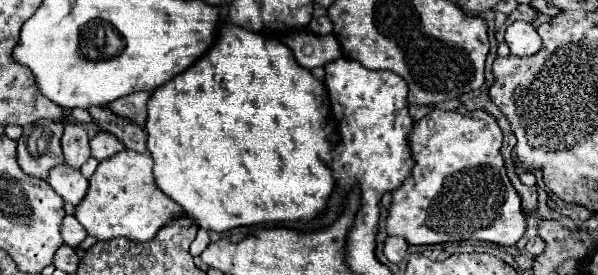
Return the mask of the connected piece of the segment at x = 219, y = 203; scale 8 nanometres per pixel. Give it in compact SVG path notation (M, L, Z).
M222 20L218 24L218 34L214 40L214 46L208 48L208 52L198 58L192 68L184 70L164 86L158 86L150 100L148 100L148 116L146 116L146 134L148 134L148 152L154 160L154 180L158 188L178 202L190 218L196 218L198 226L204 230L214 230L214 232L226 232L230 228L238 226L252 226L252 224L262 224L262 222L290 222L290 220L312 220L316 214L320 214L326 208L326 200L334 188L334 178L330 170L330 156L334 148L334 134L337 122L329 120L326 106L322 102L328 102L326 88L320 80L316 80L310 70L298 66L294 60L292 50L276 38L266 38L262 34L244 30L240 26L232 26L232 22Z

